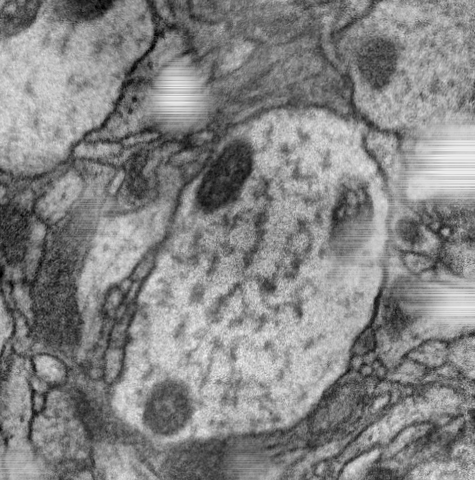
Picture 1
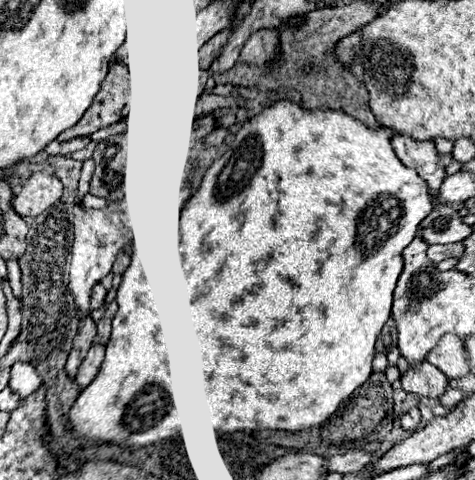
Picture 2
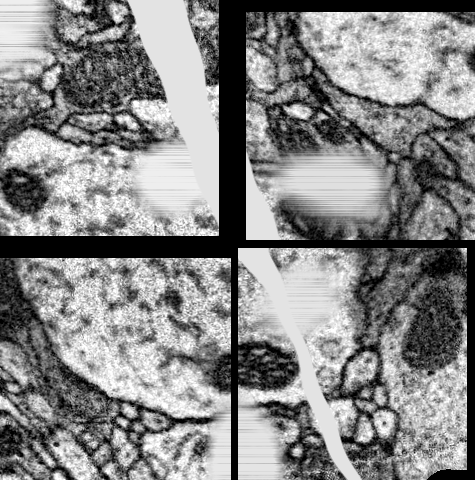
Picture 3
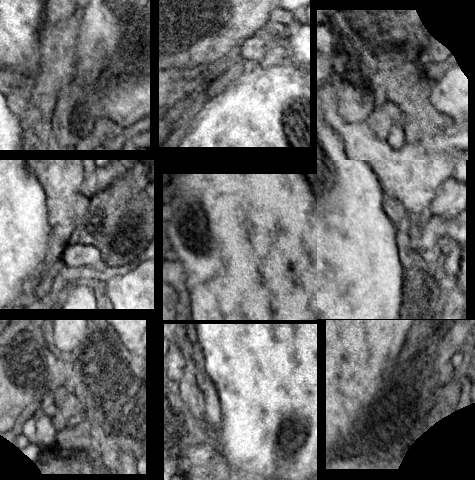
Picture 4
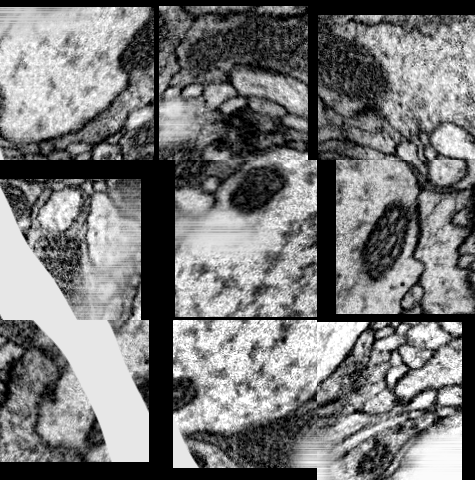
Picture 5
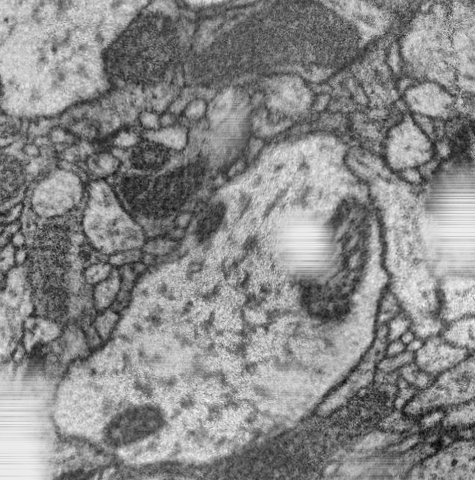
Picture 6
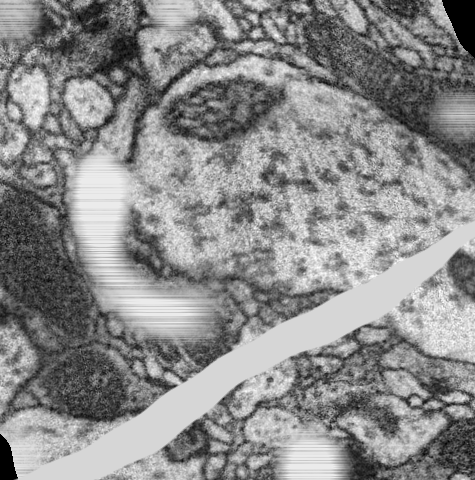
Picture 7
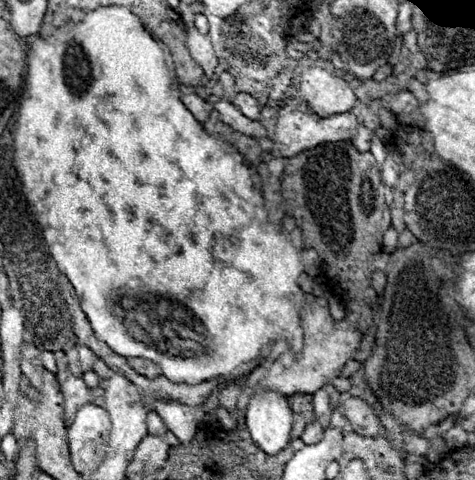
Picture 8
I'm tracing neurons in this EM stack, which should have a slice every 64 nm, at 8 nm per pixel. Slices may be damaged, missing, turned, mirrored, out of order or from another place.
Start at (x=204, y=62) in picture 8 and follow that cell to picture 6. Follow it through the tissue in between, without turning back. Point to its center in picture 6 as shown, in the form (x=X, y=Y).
(x=47, y=331)

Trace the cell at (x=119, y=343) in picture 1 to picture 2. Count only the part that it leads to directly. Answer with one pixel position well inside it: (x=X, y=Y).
(x=103, y=335)

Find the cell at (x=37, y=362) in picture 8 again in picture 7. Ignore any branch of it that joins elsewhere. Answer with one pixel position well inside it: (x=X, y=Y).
(x=321, y=2)

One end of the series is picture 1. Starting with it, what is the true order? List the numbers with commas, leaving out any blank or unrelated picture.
1, 2, 3, 4, 5, 6, 7, 8

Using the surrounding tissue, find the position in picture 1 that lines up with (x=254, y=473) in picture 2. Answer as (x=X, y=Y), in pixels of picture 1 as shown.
(x=249, y=479)

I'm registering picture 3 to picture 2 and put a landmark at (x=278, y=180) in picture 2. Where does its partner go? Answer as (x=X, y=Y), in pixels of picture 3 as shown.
(x=294, y=264)

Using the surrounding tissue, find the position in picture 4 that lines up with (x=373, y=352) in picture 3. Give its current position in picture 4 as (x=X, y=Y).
(x=244, y=50)

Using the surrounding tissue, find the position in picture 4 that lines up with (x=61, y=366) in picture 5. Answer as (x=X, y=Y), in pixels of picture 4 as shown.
(x=213, y=433)

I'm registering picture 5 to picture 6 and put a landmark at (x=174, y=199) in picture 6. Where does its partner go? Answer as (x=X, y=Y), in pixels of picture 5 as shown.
(x=203, y=160)

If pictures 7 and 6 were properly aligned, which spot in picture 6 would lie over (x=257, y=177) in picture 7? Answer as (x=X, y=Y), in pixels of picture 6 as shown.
(x=254, y=296)

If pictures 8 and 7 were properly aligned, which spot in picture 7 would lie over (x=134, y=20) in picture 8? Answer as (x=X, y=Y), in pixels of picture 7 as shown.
(x=466, y=360)

